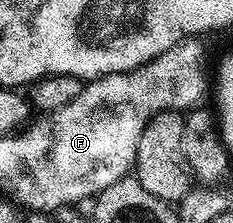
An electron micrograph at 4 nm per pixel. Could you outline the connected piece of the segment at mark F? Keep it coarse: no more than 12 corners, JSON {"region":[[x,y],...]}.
{"region":[[187,38],[86,82],[59,109],[45,187],[61,206],[134,170],[146,125],[205,95]]}

